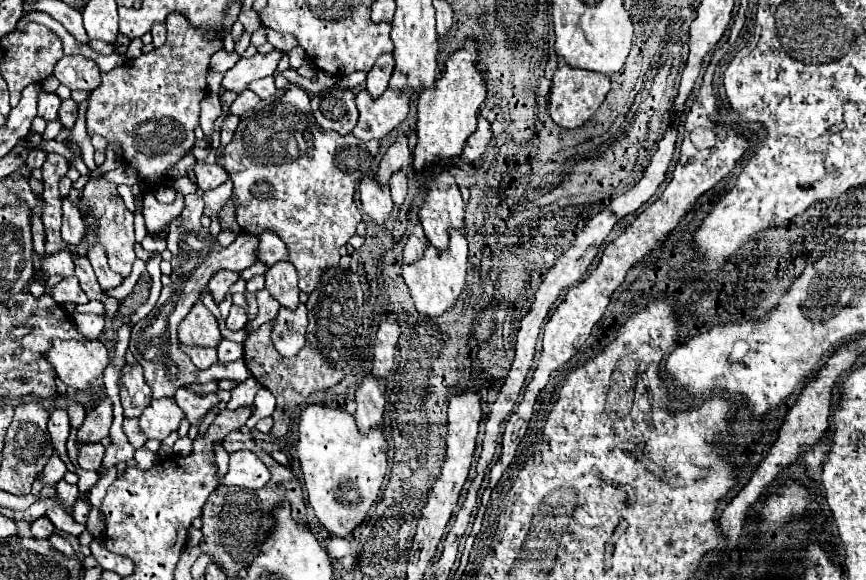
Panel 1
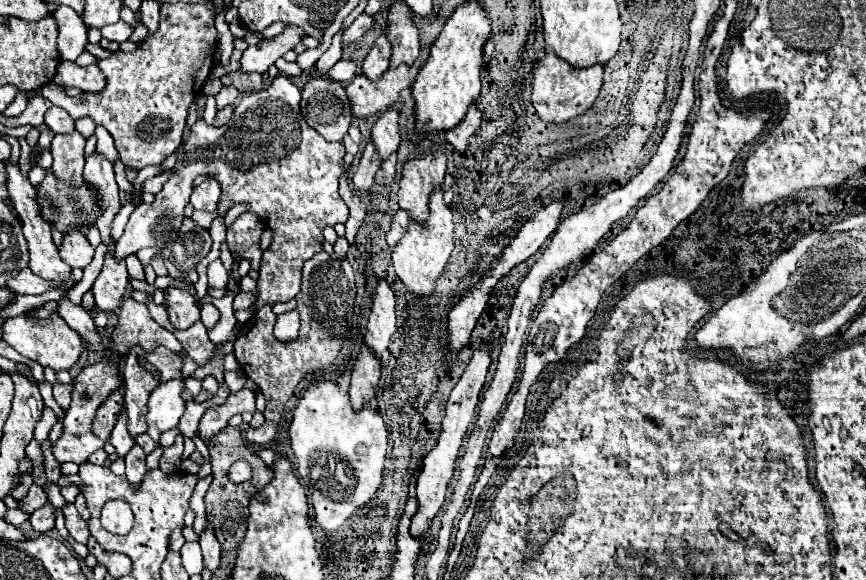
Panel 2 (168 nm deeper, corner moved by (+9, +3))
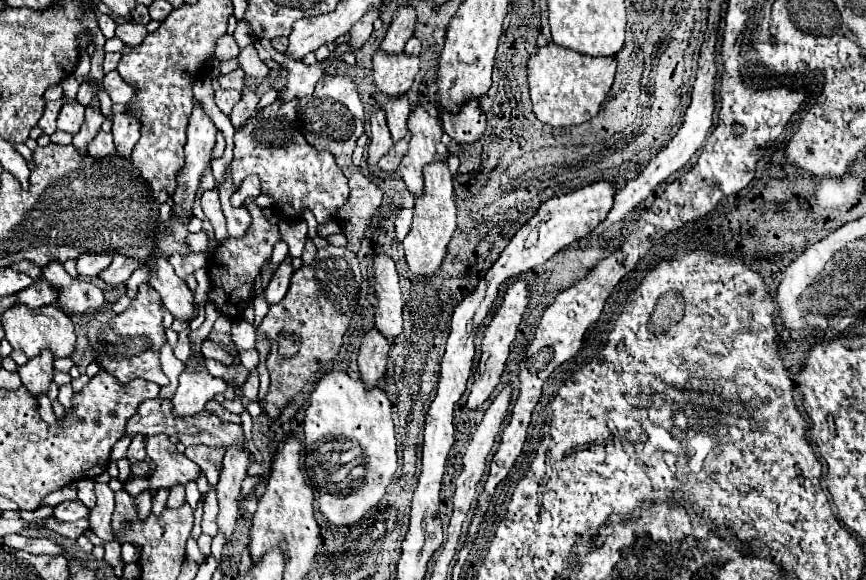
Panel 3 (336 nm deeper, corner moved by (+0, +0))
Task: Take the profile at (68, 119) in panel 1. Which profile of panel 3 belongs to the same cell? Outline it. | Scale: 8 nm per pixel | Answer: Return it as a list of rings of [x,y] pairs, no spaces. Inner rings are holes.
[[[63,105],[61,113],[57,117],[57,129],[67,131],[71,135],[77,135],[79,127],[83,123],[83,115],[85,115],[83,105]]]

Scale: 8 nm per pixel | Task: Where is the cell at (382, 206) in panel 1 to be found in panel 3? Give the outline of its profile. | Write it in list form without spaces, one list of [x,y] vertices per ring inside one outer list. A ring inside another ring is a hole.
[[[379,109],[371,115],[371,143],[369,143],[369,157],[367,157],[369,167],[375,167],[391,147],[393,147],[393,139],[385,123],[385,113]]]

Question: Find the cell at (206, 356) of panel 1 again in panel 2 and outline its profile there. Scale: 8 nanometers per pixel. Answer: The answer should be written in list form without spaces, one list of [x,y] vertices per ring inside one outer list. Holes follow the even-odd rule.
[[[124,298],[122,306],[120,306],[120,318],[110,336],[108,348],[124,358],[132,346],[140,346],[148,352],[154,350],[156,346],[166,346],[168,350],[172,350],[176,354],[180,354],[184,350],[172,332],[160,328],[152,320],[152,316],[144,304],[132,300],[132,298]]]

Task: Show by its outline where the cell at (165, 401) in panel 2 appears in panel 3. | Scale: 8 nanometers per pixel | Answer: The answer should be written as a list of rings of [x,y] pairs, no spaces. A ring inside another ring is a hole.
[[[183,371],[179,375],[179,387],[171,397],[173,415],[191,417],[203,411],[205,403],[211,401],[215,395],[225,393],[225,389],[227,389],[227,383],[219,377],[209,375],[207,371],[201,371],[201,373]]]

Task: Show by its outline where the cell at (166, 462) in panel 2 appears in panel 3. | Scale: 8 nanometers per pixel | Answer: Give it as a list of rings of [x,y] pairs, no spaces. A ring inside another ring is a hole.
[[[177,483],[169,489],[169,499],[167,499],[167,507],[181,507],[185,501],[185,487],[183,483]]]

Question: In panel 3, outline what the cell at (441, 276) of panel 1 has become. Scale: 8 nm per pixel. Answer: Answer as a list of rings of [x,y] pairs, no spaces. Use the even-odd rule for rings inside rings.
[[[431,163],[423,167],[423,175],[425,175],[425,193],[423,197],[415,199],[415,219],[409,235],[403,241],[403,247],[407,265],[415,275],[433,275],[439,271],[447,255],[447,245],[455,233],[457,205],[453,199],[453,177],[447,169],[447,163]]]

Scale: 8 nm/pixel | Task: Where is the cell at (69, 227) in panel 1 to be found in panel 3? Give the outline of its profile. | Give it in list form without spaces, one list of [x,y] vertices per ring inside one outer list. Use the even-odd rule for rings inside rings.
[[[79,255],[77,259],[77,273],[83,277],[97,277],[103,269],[107,269],[111,265],[111,257],[109,255]]]

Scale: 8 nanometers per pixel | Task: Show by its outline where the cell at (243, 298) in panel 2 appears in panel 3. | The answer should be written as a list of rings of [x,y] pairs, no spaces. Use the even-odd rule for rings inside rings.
[[[285,259],[285,261],[277,267],[277,271],[275,271],[273,279],[269,281],[267,289],[263,291],[263,297],[265,297],[265,301],[267,301],[269,305],[275,305],[275,303],[279,303],[279,301],[285,297],[285,293],[287,293],[287,289],[289,289],[291,273],[293,273],[293,267],[291,267],[289,259]]]

